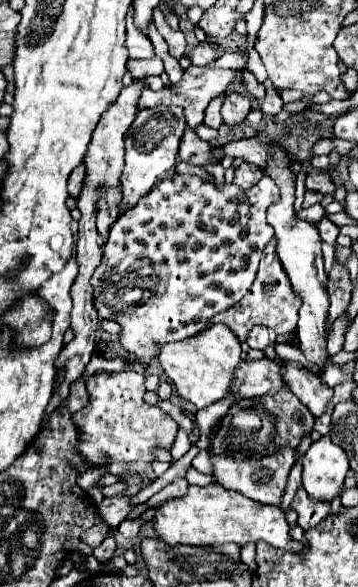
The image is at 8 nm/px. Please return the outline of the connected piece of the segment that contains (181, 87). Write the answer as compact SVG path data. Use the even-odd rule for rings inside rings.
M190 66L182 78L180 84L176 84L172 90L162 88L160 92L152 92L150 88L146 88L146 92L142 92L142 100L140 100L140 110L142 108L156 108L156 104L178 104L184 106L186 112L186 122L192 130L196 130L202 122L204 122L204 110L208 106L208 102L212 98L216 98L218 94L226 92L230 88L230 84L236 82L236 70L228 68L198 68L198 66Z

